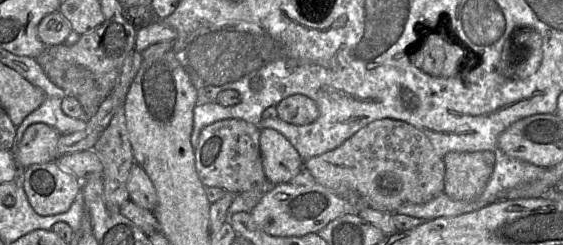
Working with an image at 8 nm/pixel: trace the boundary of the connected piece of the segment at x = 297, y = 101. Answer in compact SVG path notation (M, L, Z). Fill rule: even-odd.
M302 94L284 98L275 107L278 118L293 125L308 125L319 117L317 103Z

